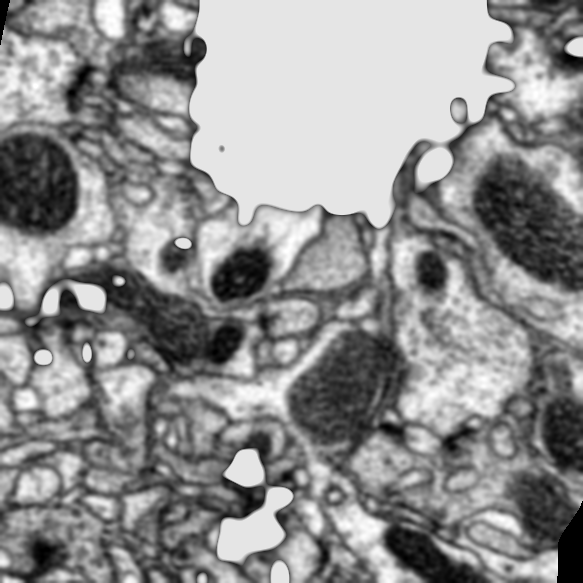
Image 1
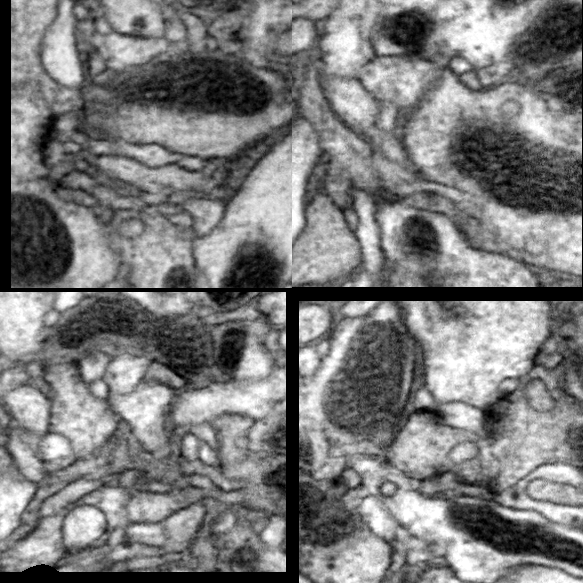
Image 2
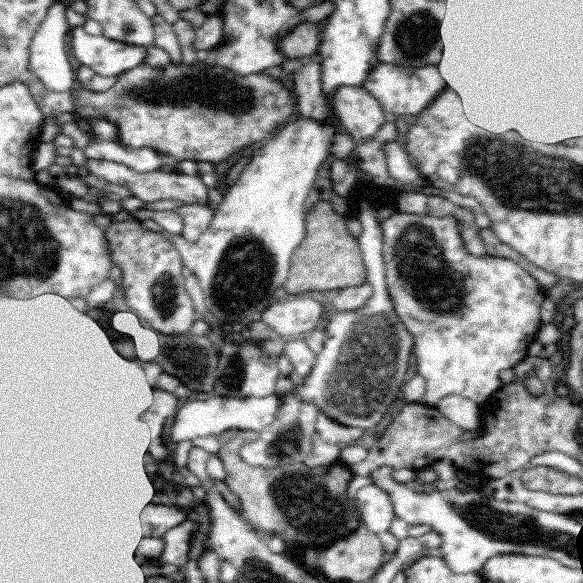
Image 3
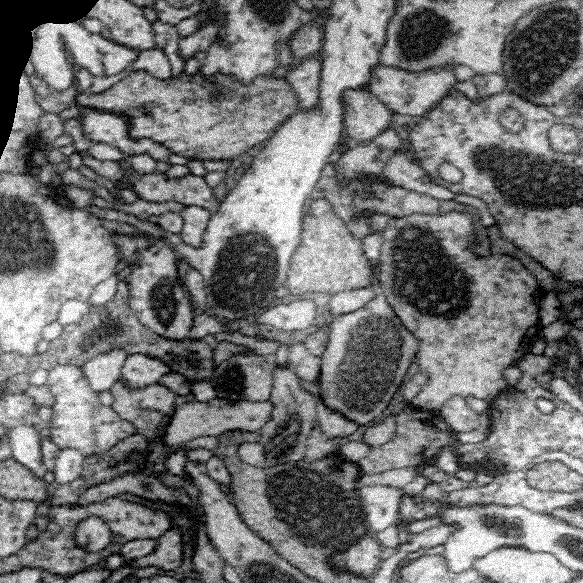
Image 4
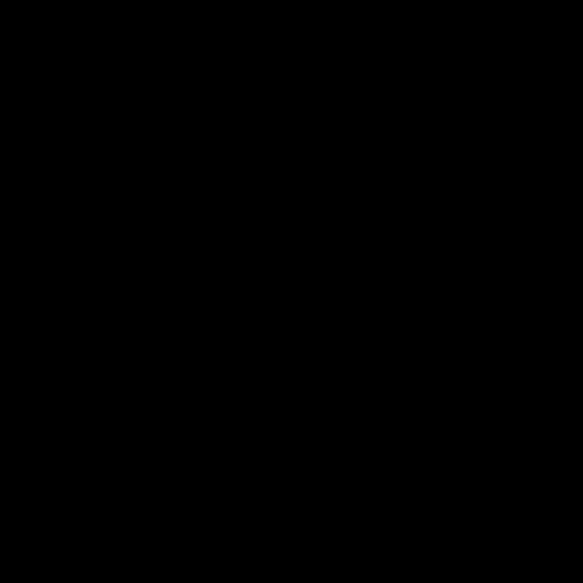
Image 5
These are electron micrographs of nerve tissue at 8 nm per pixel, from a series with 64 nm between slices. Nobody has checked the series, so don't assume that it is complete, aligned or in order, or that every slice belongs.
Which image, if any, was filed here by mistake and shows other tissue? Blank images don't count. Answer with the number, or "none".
none

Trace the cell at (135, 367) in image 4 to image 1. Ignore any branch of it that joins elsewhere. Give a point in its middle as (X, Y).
(109, 349)

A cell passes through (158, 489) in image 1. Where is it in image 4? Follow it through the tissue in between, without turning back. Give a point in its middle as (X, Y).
(168, 555)

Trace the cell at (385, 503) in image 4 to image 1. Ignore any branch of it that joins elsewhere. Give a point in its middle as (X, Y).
(308, 511)

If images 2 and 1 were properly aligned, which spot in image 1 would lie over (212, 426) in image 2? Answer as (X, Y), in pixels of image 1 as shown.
(186, 417)

